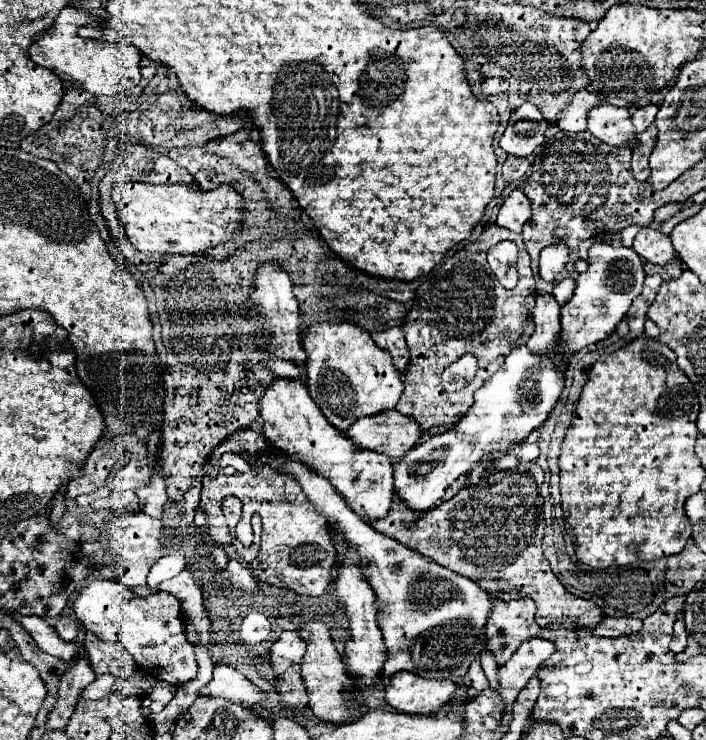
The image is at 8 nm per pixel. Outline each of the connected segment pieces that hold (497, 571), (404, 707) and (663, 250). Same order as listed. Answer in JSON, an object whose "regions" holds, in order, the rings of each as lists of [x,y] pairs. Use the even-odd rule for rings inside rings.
{"regions":[[[[536,461],[522,463],[514,469],[496,471],[490,479],[474,485],[472,489],[460,489],[460,493],[450,501],[434,507],[426,517],[418,517],[418,521],[414,521],[414,529],[406,529],[406,525],[410,525],[410,509],[406,509],[398,497],[392,501],[388,517],[382,521],[370,521],[370,525],[378,533],[430,557],[438,565],[470,577],[494,599],[534,599],[538,607],[536,623],[540,627],[594,627],[602,619],[602,609],[588,599],[568,593],[542,553],[542,481],[544,471]]],[[[400,671],[386,685],[385,699],[400,713],[434,715],[452,699],[456,689],[458,685],[450,679],[432,681],[410,671]]],[[[642,227],[640,233],[634,239],[632,249],[644,259],[650,261],[654,265],[668,265],[670,261],[676,261],[678,255],[674,253],[672,241],[668,235],[650,229],[650,227]]]]}

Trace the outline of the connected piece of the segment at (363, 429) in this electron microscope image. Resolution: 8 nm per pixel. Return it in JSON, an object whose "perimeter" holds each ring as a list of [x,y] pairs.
{"perimeter":[[[392,409],[374,417],[360,417],[344,435],[360,451],[370,449],[398,459],[402,457],[402,453],[406,453],[418,443],[422,429],[416,425],[414,419],[400,415]]]}

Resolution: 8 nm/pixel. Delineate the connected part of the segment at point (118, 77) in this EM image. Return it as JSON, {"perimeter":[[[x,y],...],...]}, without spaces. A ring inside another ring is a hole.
{"perimeter":[[[64,7],[50,29],[34,41],[28,49],[30,59],[36,65],[42,65],[50,71],[66,75],[72,81],[78,81],[78,87],[94,93],[94,95],[116,95],[126,89],[132,89],[140,83],[140,57],[142,53],[128,43],[110,43],[96,39],[78,37],[78,27],[74,23],[74,9]]]}

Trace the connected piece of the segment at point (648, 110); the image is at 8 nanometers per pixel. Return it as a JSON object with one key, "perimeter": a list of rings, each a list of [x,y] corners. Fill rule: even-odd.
{"perimeter":[[[646,105],[646,107],[636,109],[634,115],[632,115],[632,123],[634,123],[636,131],[638,131],[638,133],[646,131],[646,129],[652,125],[656,113],[658,113],[658,105]]]}

